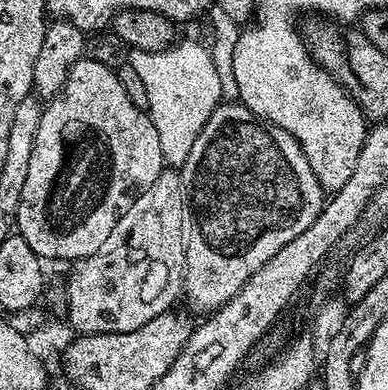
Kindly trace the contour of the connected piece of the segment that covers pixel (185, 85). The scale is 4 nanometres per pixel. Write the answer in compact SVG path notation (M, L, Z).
M174 42L162 51L134 51L130 50L129 67L137 74L141 87L145 90L145 103L149 120L155 125L155 133L159 133L159 149L163 149L166 168L180 169L187 161L187 153L191 153L191 145L195 145L195 137L203 133L203 125L215 113L215 109L222 102L219 76L212 64L210 48L197 43Z

